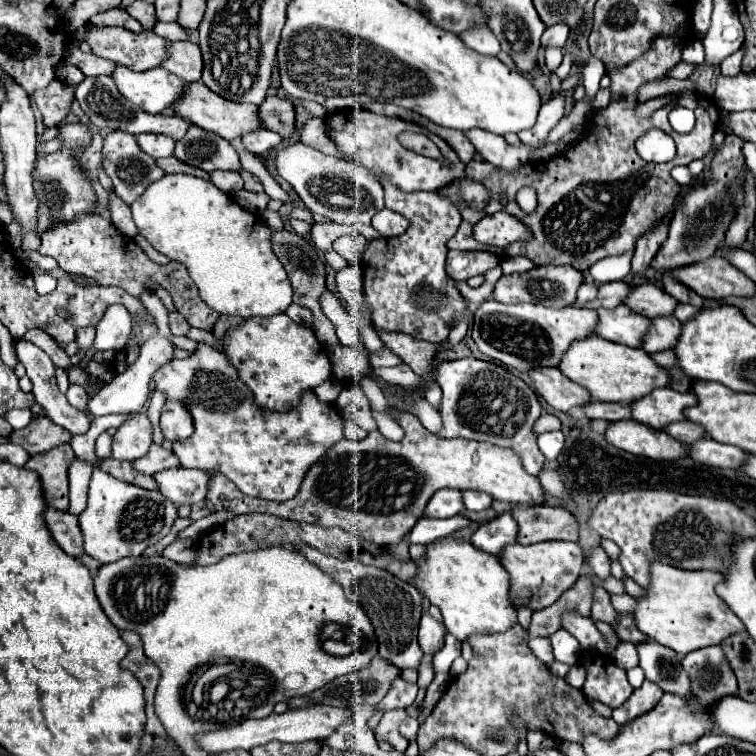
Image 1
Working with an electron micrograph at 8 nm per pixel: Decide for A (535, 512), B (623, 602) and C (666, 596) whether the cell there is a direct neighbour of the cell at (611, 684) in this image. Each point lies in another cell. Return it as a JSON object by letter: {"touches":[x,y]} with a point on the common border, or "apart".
{"A":"apart","B":"apart","C":"apart"}

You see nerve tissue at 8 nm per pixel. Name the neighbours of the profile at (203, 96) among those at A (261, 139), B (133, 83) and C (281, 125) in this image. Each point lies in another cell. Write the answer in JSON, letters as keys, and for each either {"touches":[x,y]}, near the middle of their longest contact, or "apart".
{"A":{"touches":[250,131]},"B":{"touches":[178,97]},"C":{"touches":[257,116]}}

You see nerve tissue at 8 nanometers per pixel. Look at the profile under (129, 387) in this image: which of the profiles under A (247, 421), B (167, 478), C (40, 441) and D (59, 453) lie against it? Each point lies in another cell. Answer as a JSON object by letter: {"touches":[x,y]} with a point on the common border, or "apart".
{"A":{"touches":[161,367]},"B":"apart","C":"apart","D":"apart"}

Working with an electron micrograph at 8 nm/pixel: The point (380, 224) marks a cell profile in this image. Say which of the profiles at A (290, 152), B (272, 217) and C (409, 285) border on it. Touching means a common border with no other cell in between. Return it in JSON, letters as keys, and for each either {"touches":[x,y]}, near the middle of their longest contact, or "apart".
{"A":{"touches":[375,214]},"B":"apart","C":{"touches":[401,215]}}

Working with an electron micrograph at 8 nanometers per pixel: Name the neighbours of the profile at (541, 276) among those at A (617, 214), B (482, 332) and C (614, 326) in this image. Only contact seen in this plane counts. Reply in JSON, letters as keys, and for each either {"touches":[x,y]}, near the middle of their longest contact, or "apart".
{"A":{"touches":[566,265]},"B":{"touches":[530,302]},"C":"apart"}

